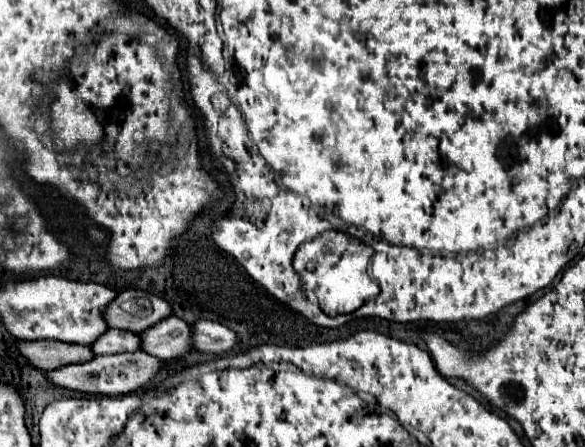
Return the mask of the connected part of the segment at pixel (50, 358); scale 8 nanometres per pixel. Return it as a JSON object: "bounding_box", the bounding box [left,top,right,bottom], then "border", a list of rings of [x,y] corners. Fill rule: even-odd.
{"bounding_box":[18,339,92,371],"border":[[[40,339],[40,341],[18,341],[20,355],[26,357],[26,361],[38,369],[50,371],[58,369],[62,365],[70,363],[84,363],[92,359],[92,351],[86,345],[74,345],[74,343],[62,343],[54,339]]]}

